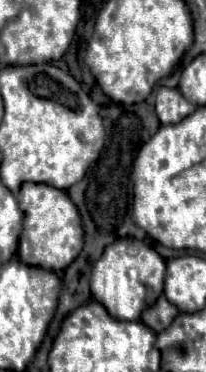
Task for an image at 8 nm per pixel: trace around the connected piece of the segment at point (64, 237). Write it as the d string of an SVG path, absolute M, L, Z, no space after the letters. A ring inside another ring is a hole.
M23 183L17 201L25 213L23 233L19 239L21 261L41 269L51 269L55 273L63 271L83 247L83 227L75 203L69 199L67 191L39 183Z

